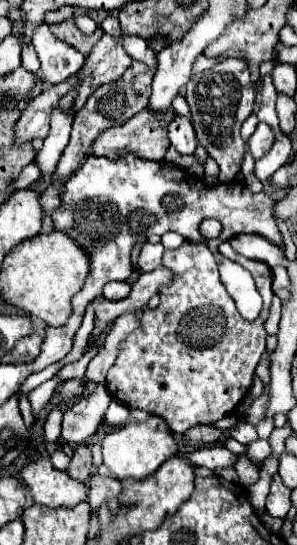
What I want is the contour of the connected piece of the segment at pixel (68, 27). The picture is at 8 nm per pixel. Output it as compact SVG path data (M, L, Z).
M69 18L69 20L61 22L61 24L51 24L49 28L51 28L51 32L53 32L59 40L63 40L63 42L71 44L73 48L77 48L83 56L89 56L89 52L91 52L91 48L95 46L95 42L103 36L103 30L101 30L101 28L97 28L97 30L93 32L93 36L83 34L83 32L75 26L73 18Z

